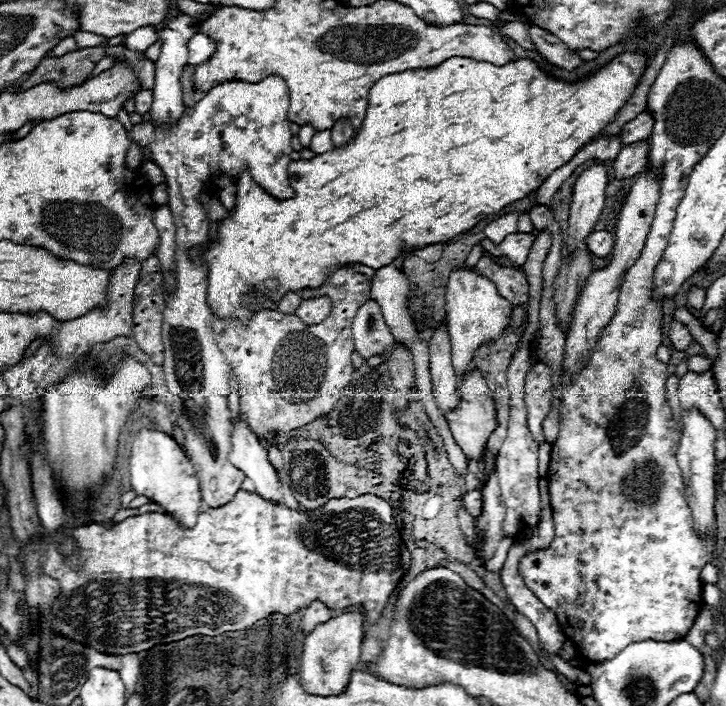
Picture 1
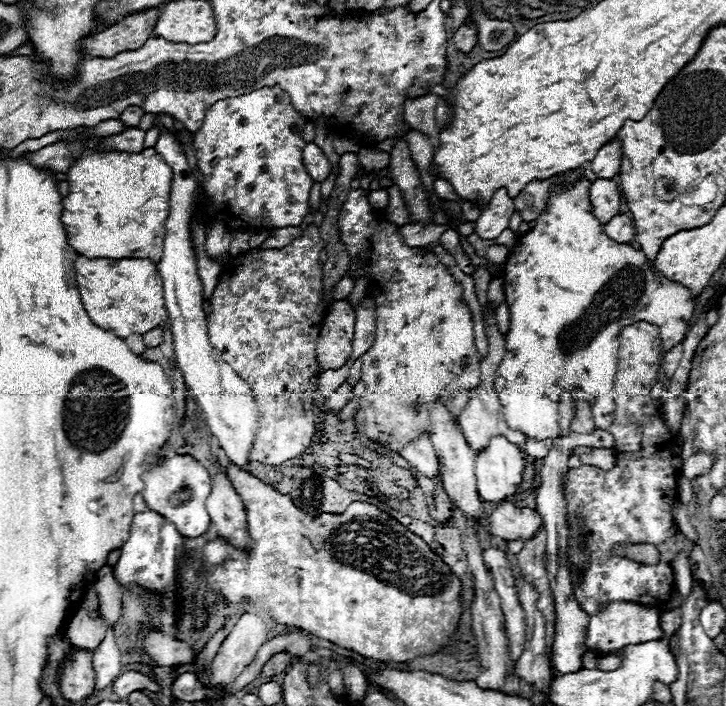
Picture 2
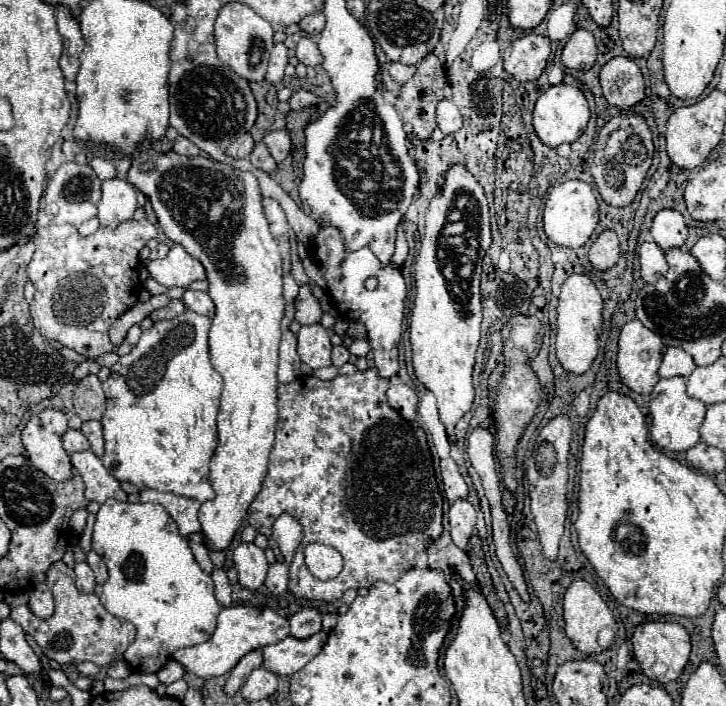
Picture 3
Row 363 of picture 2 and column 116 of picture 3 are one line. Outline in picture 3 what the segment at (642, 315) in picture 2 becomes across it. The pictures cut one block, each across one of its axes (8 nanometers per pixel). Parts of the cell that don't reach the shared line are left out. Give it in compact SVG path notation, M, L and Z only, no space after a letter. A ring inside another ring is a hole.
M106 500L96 514L92 548L98 552L98 556L102 556L110 574L106 584L96 586L96 596L112 616L124 618L136 626L136 640L124 652L124 660L130 670L154 674L164 666L164 662L168 662L170 652L202 644L212 636L216 628L216 616L222 610L214 596L214 582L210 574L204 574L196 564L186 538L180 536L176 522L170 518L164 506L150 502L128 504L118 500Z

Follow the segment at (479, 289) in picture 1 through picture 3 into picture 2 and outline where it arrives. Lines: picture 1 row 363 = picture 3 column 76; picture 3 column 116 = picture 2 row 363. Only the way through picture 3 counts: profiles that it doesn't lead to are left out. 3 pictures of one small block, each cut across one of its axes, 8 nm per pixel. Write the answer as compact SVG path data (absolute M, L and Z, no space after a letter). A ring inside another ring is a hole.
M492 308L492 316L484 318L484 320L486 320L486 334L488 334L490 350L488 350L488 356L480 362L480 386L470 392L468 408L464 408L464 412L460 414L460 420L458 420L458 424L462 428L462 434L464 434L468 446L472 448L474 454L480 454L484 448L488 448L492 436L504 436L504 438L508 438L516 446L528 442L524 434L518 434L518 432L508 430L508 426L502 420L502 406L500 406L498 396L496 396L496 392L492 388L492 382L494 382L494 376L496 376L496 368L498 368L498 364L502 362L502 356L504 356L504 336L498 332L496 318L494 318L494 308Z

